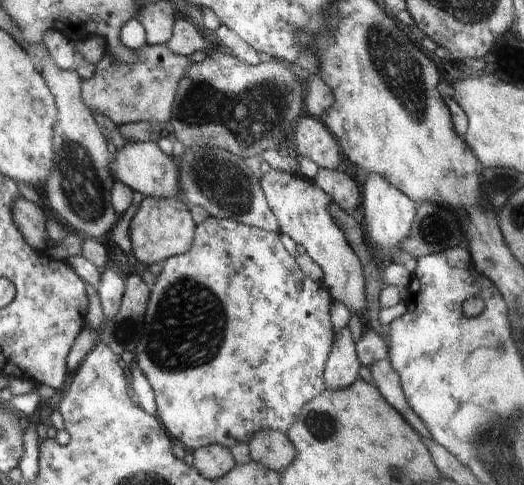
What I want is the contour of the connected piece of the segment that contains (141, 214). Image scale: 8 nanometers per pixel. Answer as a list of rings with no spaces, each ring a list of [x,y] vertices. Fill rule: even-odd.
[[[143,197],[130,225],[132,252],[143,265],[156,269],[161,263],[191,250],[195,224],[181,197]]]

